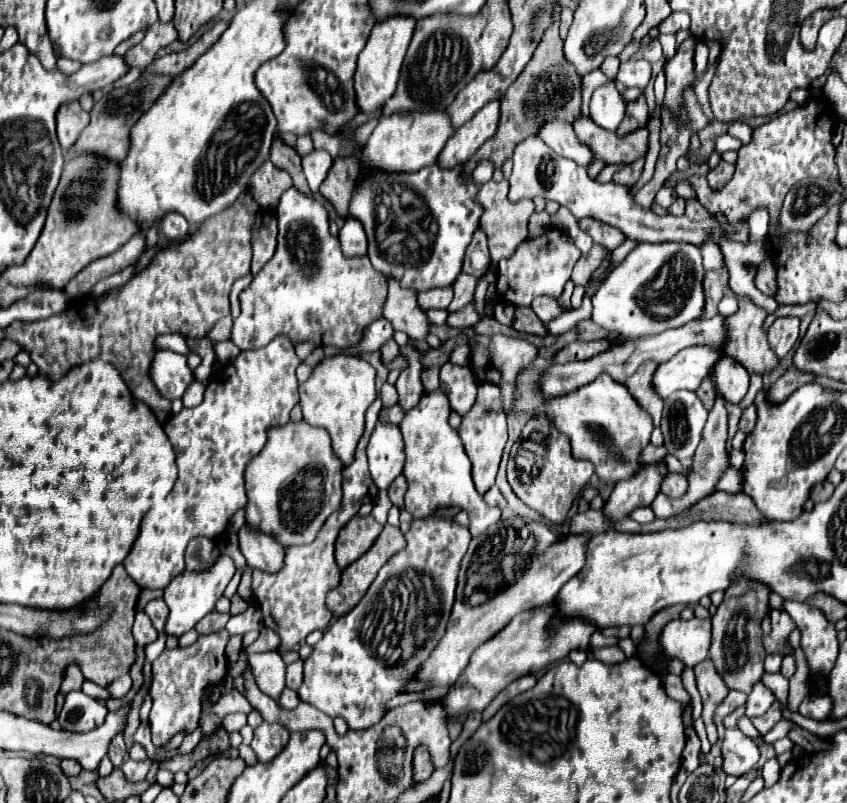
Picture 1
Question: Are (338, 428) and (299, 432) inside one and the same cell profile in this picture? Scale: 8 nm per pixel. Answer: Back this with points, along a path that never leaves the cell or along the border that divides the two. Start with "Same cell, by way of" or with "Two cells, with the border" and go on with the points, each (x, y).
Two cells, with the border (303, 420), (307, 421), (308, 425), (321, 427), (328, 431), (332, 449), (336, 457), (343, 463), (343, 468)

